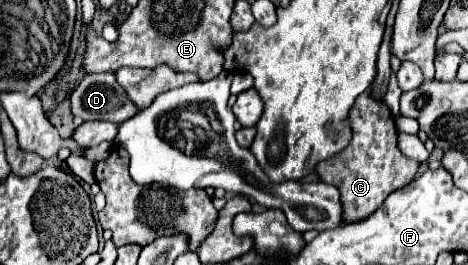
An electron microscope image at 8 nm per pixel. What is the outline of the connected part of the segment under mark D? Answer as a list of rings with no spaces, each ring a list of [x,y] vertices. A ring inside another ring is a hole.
[[[114,73],[86,75],[70,93],[70,109],[82,121],[112,123],[122,123],[140,111],[124,87],[120,87]]]

